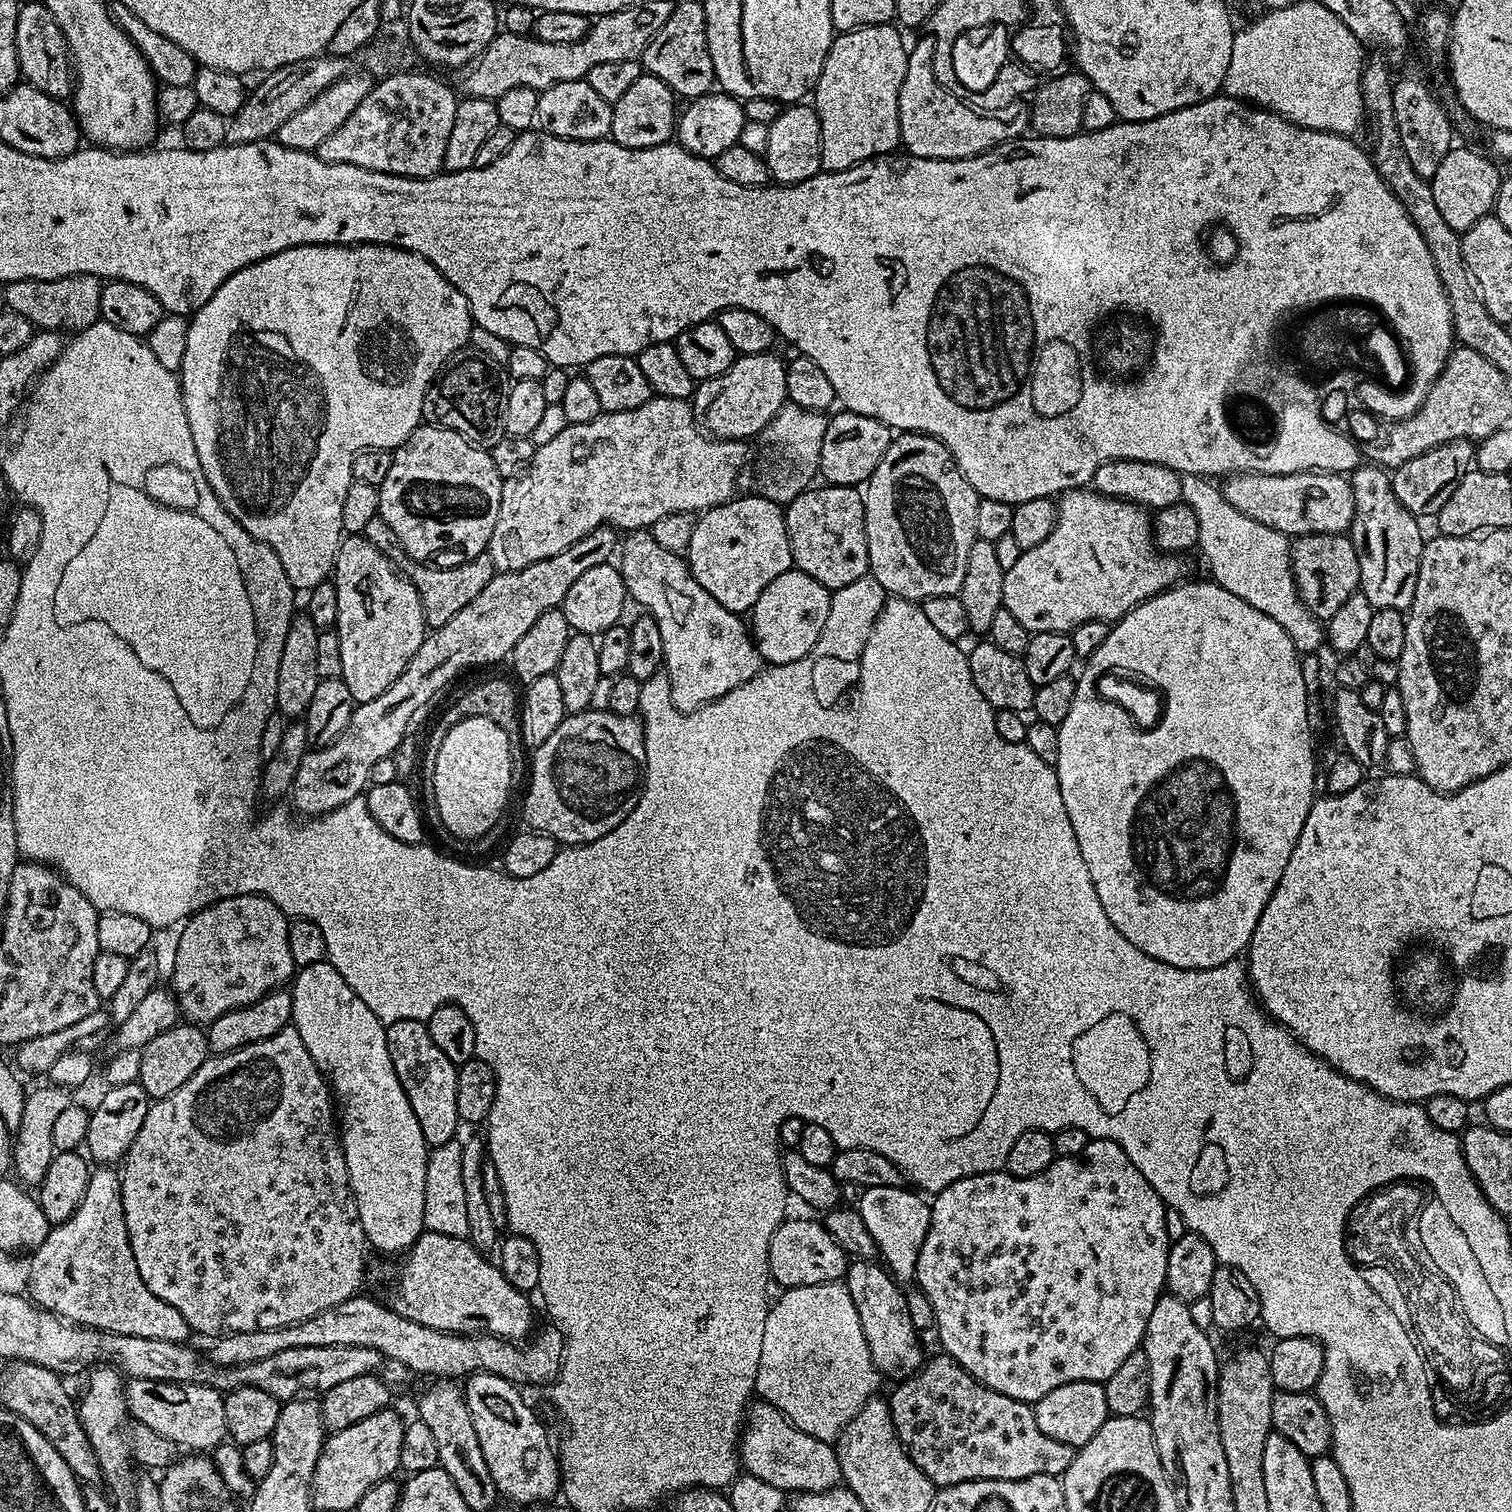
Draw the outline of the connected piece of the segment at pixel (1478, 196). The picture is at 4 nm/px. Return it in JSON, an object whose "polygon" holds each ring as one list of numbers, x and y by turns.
{"polygon":[[1454,146,1446,154,1446,158,1442,158,1442,163,1438,165,1438,170,1434,170,1430,181,1434,203,1437,204,1442,219,1454,231,1461,234,1470,226,1474,226,1478,218,1491,213,1502,179,1502,172,1496,169,1497,161,1489,158,1483,151,1481,152,1475,152,1472,148]]}

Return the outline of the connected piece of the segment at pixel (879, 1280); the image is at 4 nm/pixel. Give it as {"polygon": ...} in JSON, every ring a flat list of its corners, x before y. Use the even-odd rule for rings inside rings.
{"polygon":[[856,1258,849,1263,846,1285,857,1307,862,1334,865,1335,870,1358,879,1375,884,1378,893,1376,893,1381,899,1382,915,1374,925,1363,926,1355,920,1349,920,1340,916,1337,916,1324,912,1321,912,1312,904,1297,905,1289,893,1279,892,1272,875,1259]]}

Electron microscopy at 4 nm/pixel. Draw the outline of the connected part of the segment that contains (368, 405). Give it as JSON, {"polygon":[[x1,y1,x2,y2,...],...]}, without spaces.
{"polygon":[[303,244,302,246,294,246,290,250,282,250,270,258,262,258,258,262,254,262,250,266,238,270,230,278,226,278,226,282,222,282,222,286,218,286,218,290,214,290,210,302,206,302,206,306,202,306,196,312,192,313,188,321,186,358,182,358,182,366,178,373,182,402,186,406,186,422,190,422,190,434,194,438,194,450,198,450,198,462,202,466,202,474,206,478,206,482,210,482,210,486,214,490,218,502,222,502,222,506,226,511,251,536,258,538,262,542,266,542,266,546,270,546,270,550,274,550,278,554,278,558,284,568,289,570,295,570,295,568,331,569,335,565,336,552,340,548,342,533,344,532,344,527,342,526,342,502,346,498,346,490,350,490,350,486,352,485,352,459,354,458,354,454,358,454,364,448,395,450,399,448,402,442,406,442,406,438,410,438,412,431,420,427,422,423,424,399,428,393,428,387,440,375,440,369,443,368,449,356,453,352,461,351,469,343,473,327,472,311,464,295,429,260,422,258,417,252,411,252,405,248,398,248,396,246,386,246,385,244]]}

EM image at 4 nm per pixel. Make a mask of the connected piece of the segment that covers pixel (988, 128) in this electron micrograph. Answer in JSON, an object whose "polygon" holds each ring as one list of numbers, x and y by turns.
{"polygon":[[928,34,908,48,906,78,898,94,900,144,907,155,931,160,965,160,1008,140,1023,137,1029,131,1030,108,1027,103,1008,104,999,114,975,112,970,105,963,104,957,93,949,92,937,80,932,65,933,51,934,41]]}

